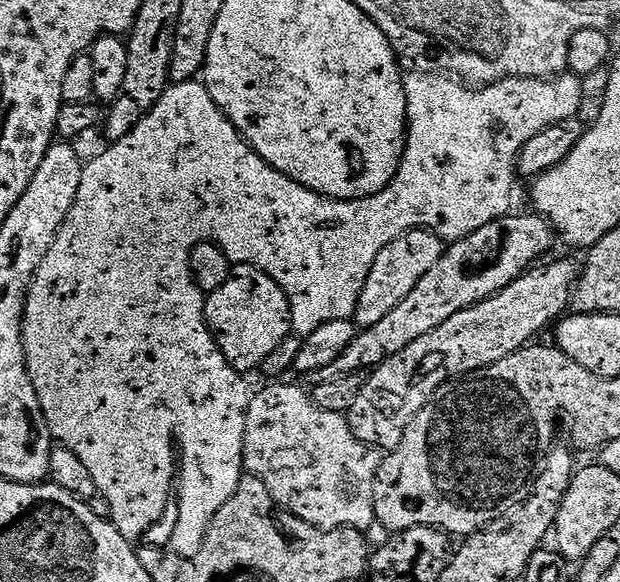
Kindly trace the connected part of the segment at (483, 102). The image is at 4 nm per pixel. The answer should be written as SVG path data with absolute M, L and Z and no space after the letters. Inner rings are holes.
M414 71L413 73L407 74L404 82L406 84L406 148L402 154L402 164L400 165L400 169L396 173L394 180L389 183L384 190L380 193L376 193L375 195L370 195L366 199L330 199L327 195L321 195L312 189L308 189L304 185L300 185L296 181L292 181L287 177L287 175L280 173L272 165L268 165L268 161L264 161L250 148L250 144L247 143L245 137L235 129L232 125L232 121L228 121L226 119L226 114L218 108L216 101L212 101L212 97L208 93L205 82L202 81L174 83L173 85L167 86L166 92L160 97L160 101L157 105L152 108L152 110L147 111L146 116L143 117L143 119L140 120L126 136L122 139L113 140L113 142L109 144L110 148L108 148L107 151L100 152L99 155L91 161L91 163L87 162L85 166L83 166L82 176L80 177L80 189L76 193L76 201L72 205L72 209L68 213L68 217L63 221L62 227L56 233L56 237L52 241L52 245L48 249L48 253L44 257L44 261L40 261L40 265L34 274L34 280L30 282L30 291L26 294L26 308L22 314L22 344L24 345L24 353L26 354L26 368L30 374L32 385L36 389L36 397L40 401L40 409L42 410L42 415L46 419L46 424L50 430L51 440L53 440L55 444L67 447L67 449L72 453L76 453L76 457L80 457L80 462L84 464L84 469L88 469L88 473L96 485L100 499L103 499L103 501L110 506L110 512L108 512L110 522L114 524L115 529L117 529L125 539L138 541L138 538L140 538L141 535L144 534L145 531L161 517L161 515L165 516L167 514L166 502L171 498L169 486L172 484L172 478L170 476L172 463L168 463L168 455L164 455L162 451L168 451L168 447L176 447L177 454L179 455L181 463L184 465L183 488L177 497L179 509L176 512L176 518L178 518L178 520L175 521L174 532L170 535L170 543L174 546L171 547L173 554L178 555L181 559L191 559L192 557L196 557L196 553L200 553L202 542L206 536L206 530L210 527L212 517L216 517L216 513L225 503L228 502L228 500L230 500L232 493L236 493L238 483L242 480L242 476L244 474L242 450L244 449L244 425L246 424L247 404L244 402L244 399L242 403L242 391L238 388L240 372L238 372L238 370L234 368L228 360L226 360L222 350L218 348L218 342L214 339L214 335L211 333L210 327L206 323L206 295L205 292L199 290L199 288L195 286L190 271L190 251L195 247L195 245L198 243L214 243L229 257L231 264L237 265L240 263L247 263L256 269L260 269L265 273L265 275L272 277L277 281L282 292L288 297L288 301L290 302L290 322L296 328L299 336L305 337L312 334L316 329L320 329L320 325L324 325L328 321L340 321L341 319L353 320L354 310L360 301L360 293L364 289L364 281L368 281L368 273L372 269L372 265L376 261L376 257L380 253L380 249L384 249L392 241L399 239L406 231L413 231L415 229L432 231L439 239L445 241L447 244L452 244L455 243L457 239L463 239L472 233L476 233L476 229L484 229L484 225L488 225L492 221L501 219L503 215L511 214L510 186L513 185L514 179L516 180L515 163L518 160L519 153L521 153L522 146L524 146L526 142L530 141L532 137L537 135L538 131L542 131L548 126L554 126L565 119L577 116L580 112L578 110L582 107L583 80L579 78L579 76L569 73L563 73L557 77L551 77L549 79L502 79L499 83L488 83L479 86L477 89L445 73L431 73L429 71ZM182 385L186 385L186 387L188 387L188 385L190 385L190 387L192 387L192 385L202 385L202 387L200 387L200 391L198 391L200 395L196 395L196 399L194 399L194 401L190 401L190 399L188 399L188 395L186 395L188 391L186 391L186 389L180 389Z

